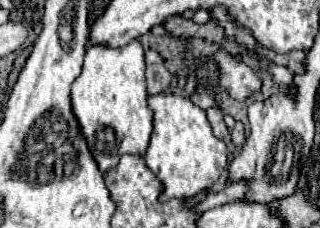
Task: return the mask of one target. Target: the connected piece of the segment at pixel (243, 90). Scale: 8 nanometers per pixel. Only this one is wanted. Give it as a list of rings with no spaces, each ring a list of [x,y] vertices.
[[[218,50],[210,56],[220,70],[220,86],[238,102],[248,100],[262,88],[260,76],[246,62],[236,60],[230,52]]]

